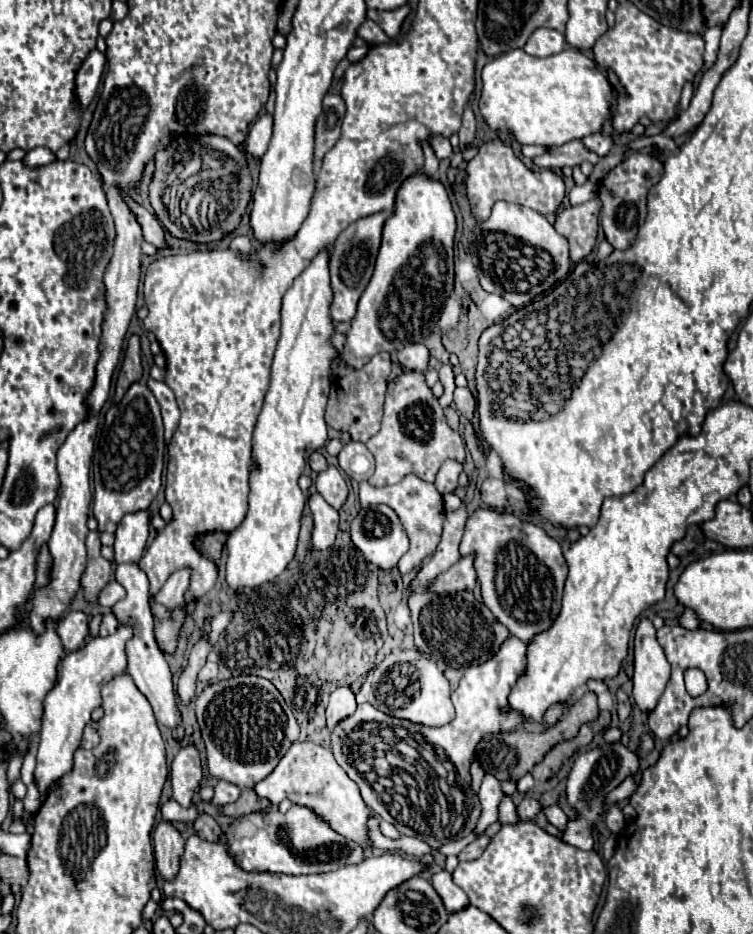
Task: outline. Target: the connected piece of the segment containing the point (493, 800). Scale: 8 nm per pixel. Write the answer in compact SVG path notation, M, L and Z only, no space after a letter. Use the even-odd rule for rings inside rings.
M486 774L480 784L480 790L478 790L478 798L482 804L482 816L476 826L476 832L482 832L486 826L490 826L492 822L498 820L498 804L502 800L502 796L504 796L504 792L500 788L500 780L496 776Z

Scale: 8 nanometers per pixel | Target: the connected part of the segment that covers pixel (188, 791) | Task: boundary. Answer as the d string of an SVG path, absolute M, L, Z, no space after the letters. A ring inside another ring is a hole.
M196 744L180 748L180 752L170 762L170 782L172 782L172 800L178 800L180 806L188 808L192 796L198 792L202 780L202 762Z

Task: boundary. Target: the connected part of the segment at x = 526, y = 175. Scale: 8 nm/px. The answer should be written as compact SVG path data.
M494 138L484 142L478 154L466 166L466 196L472 208L472 216L476 218L476 222L482 222L486 220L486 216L490 216L490 208L498 200L522 202L524 206L544 216L556 214L558 208L562 206L562 196L566 196L566 192L564 192L562 176L558 176L552 170L534 172L526 168L524 162L508 144L504 144L500 138Z

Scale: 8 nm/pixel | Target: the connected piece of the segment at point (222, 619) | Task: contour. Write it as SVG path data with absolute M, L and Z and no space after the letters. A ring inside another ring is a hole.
M221 611L216 615L216 618L212 620L211 630L210 630L210 642L212 644L216 644L216 640L218 640L218 636L225 631L229 624L229 619L232 616L232 612L229 611Z

